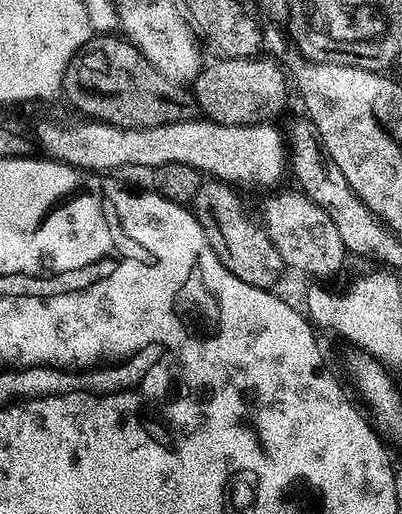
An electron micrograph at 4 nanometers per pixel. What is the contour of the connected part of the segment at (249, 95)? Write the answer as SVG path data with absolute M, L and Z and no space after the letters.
M218 58L213 62L215 64L207 63L192 81L192 87L194 87L194 100L198 103L199 110L202 111L199 113L201 113L205 119L216 122L217 124L223 124L224 126L248 126L249 124L265 124L267 122L277 121L277 116L286 108L286 82L288 86L287 73L278 61L269 58L247 58L245 60L224 60Z

